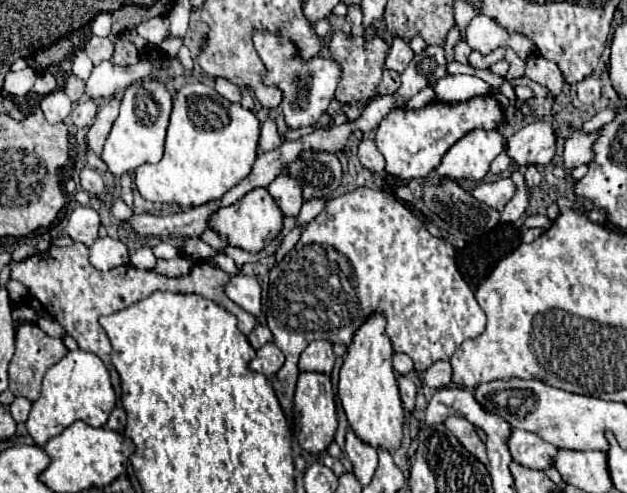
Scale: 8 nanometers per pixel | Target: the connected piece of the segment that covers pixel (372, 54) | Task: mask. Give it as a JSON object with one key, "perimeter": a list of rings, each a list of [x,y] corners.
{"perimeter":[[[333,31],[329,39],[329,51],[331,51],[331,57],[341,65],[341,81],[337,85],[335,99],[347,105],[355,105],[357,101],[375,99],[377,87],[381,83],[383,67],[385,67],[385,57],[389,51],[389,43],[385,41],[385,37],[379,33],[373,33],[373,37],[367,39],[367,37],[353,37],[341,31]]]}

